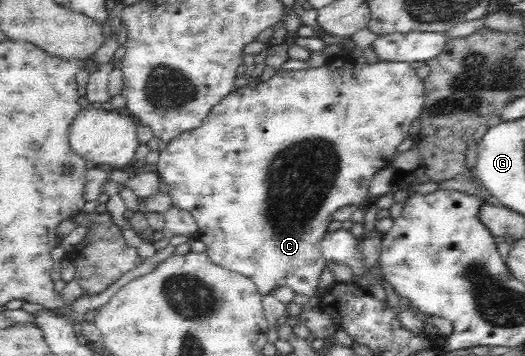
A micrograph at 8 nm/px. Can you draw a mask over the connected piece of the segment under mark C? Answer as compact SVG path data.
M347 53L326 60L320 68L308 70L277 71L268 82L257 84L251 89L247 85L240 90L229 94L211 110L208 118L201 126L187 132L177 134L165 148L160 151L157 169L159 175L169 186L168 193L172 198L173 207L180 208L193 215L197 223L196 236L205 244L205 250L211 262L225 267L227 270L245 275L257 287L259 294L270 294L280 286L289 287L296 295L307 300L317 298L317 308L324 297L325 291L320 288L321 275L328 260L320 251L320 242L327 233L327 226L333 220L335 210L349 204L367 206L372 199L367 196L367 188L377 172L391 165L393 152L401 144L401 140L409 133L411 122L420 117L424 110L424 88L421 78L417 77L416 70L405 62L377 62L368 64L355 62Z

